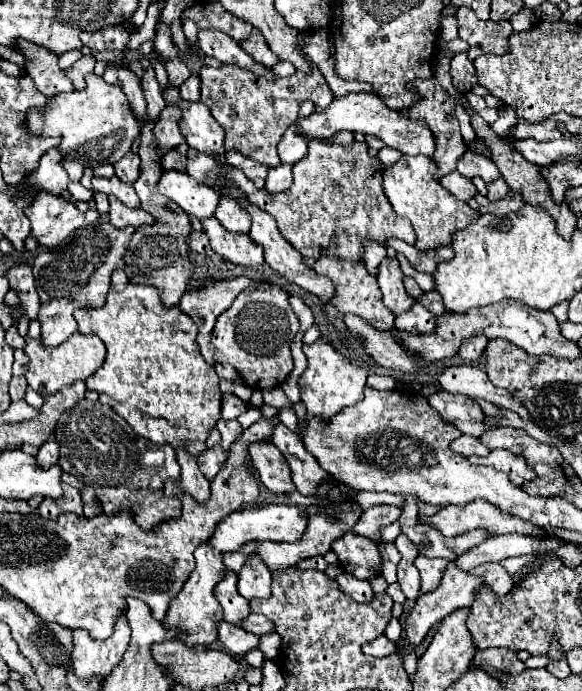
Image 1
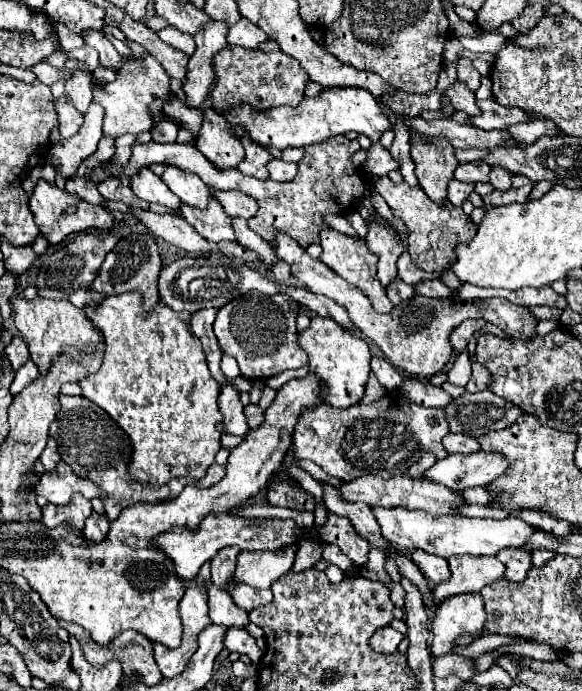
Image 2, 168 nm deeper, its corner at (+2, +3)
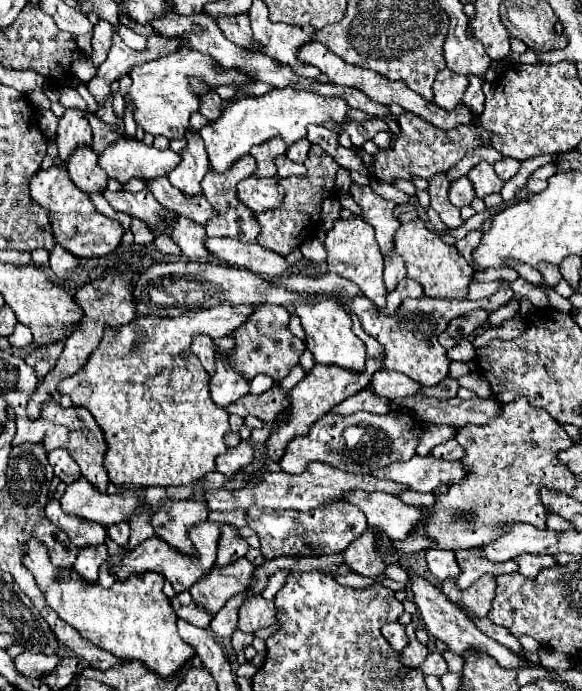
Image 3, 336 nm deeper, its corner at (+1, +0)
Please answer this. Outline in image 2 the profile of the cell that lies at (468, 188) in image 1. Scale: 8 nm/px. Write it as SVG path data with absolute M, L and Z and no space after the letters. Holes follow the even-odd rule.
M452 180L448 184L448 200L454 204L454 206L462 206L462 202L474 192L474 184L468 184L468 182L460 182L460 180Z

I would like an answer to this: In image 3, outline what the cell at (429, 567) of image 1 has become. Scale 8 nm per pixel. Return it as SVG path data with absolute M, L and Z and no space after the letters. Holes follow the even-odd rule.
M431 547L431 549L425 551L425 561L427 561L429 571L439 581L445 581L449 577L457 577L459 575L459 567L457 567L457 561L455 561L453 551L445 551L445 549L439 549L439 547Z

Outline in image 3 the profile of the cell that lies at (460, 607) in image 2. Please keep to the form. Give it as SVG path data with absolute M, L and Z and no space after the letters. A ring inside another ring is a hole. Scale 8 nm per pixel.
M483 575L467 589L457 589L455 579L447 579L441 583L441 591L461 611L469 609L477 617L487 617L487 613L491 609L493 595L495 595L495 577Z

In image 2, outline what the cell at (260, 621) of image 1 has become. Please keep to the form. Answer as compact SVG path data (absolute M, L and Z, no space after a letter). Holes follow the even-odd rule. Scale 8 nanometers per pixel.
M214 584L208 586L208 616L212 624L224 624L224 626L248 624L248 614L244 614L244 610L232 602L228 592L216 588Z

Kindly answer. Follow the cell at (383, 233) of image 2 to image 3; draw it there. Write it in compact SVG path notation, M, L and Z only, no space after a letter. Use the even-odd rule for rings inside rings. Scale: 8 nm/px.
M351 185L351 197L355 199L357 205L361 205L361 219L375 229L381 253L391 255L395 251L393 235L401 225L399 219L393 215L395 203L383 199L371 187L359 185Z

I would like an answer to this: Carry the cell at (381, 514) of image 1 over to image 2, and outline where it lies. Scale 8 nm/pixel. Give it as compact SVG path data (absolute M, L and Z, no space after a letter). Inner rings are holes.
M372 548L370 550L370 562L362 568L362 576L370 578L370 580L380 580L382 584L388 584L390 576L384 572L384 560L386 560L384 550Z

